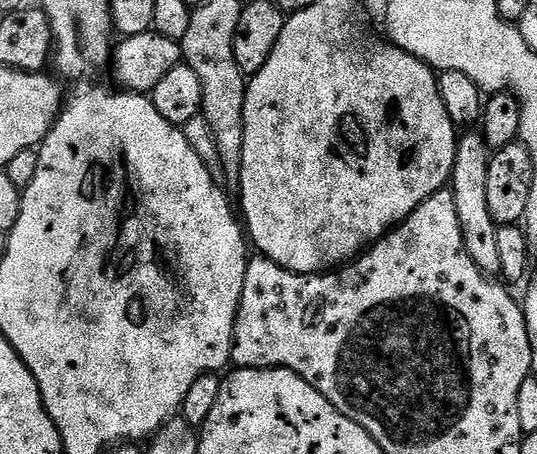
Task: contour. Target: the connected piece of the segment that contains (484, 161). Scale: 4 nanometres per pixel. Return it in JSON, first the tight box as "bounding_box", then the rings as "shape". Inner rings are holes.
{"bounding_box":[450,130,500,273],"shape":[[[476,130],[459,137],[454,158],[454,170],[450,181],[450,191],[454,194],[454,204],[458,206],[458,218],[462,226],[464,241],[481,268],[489,273],[500,272],[500,258],[498,256],[498,225],[490,214],[490,201],[486,198],[486,182],[490,175],[492,152],[483,135]]]}

